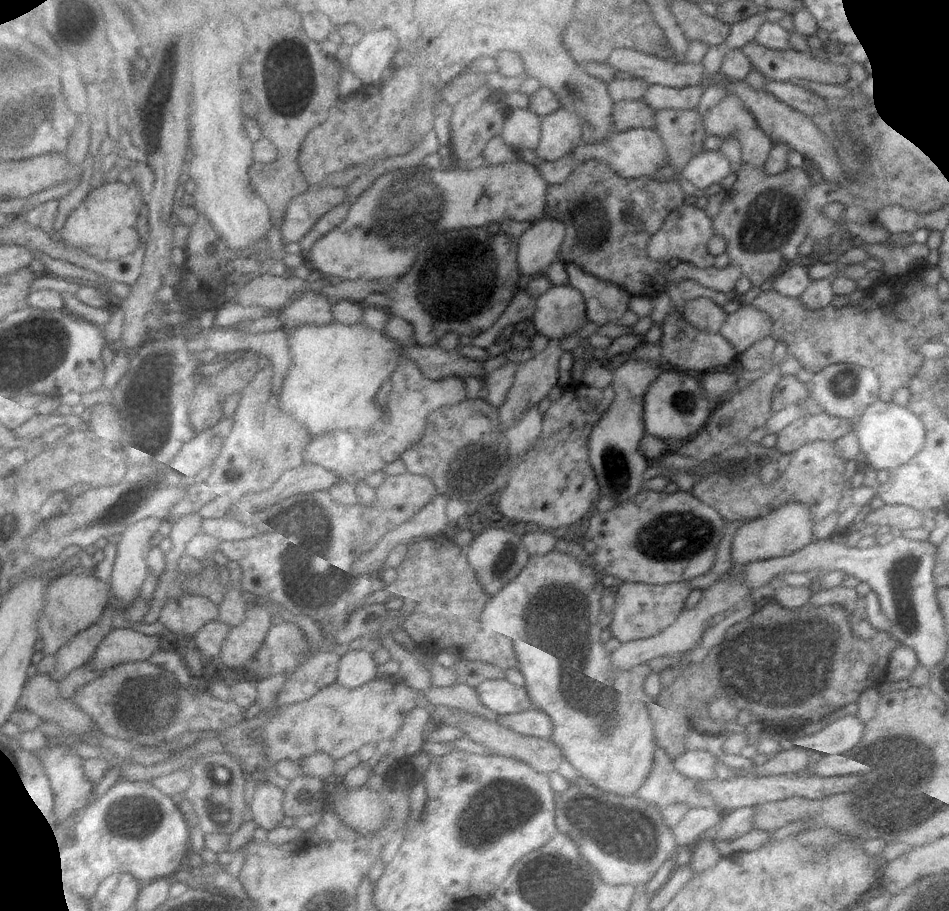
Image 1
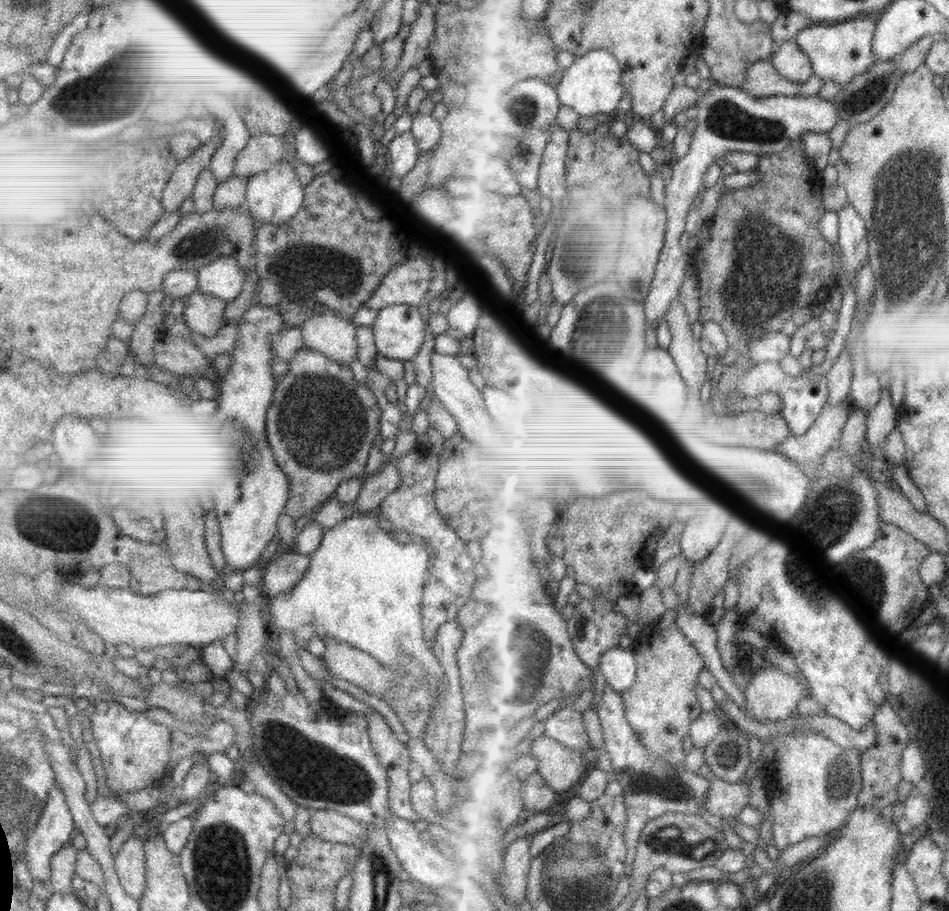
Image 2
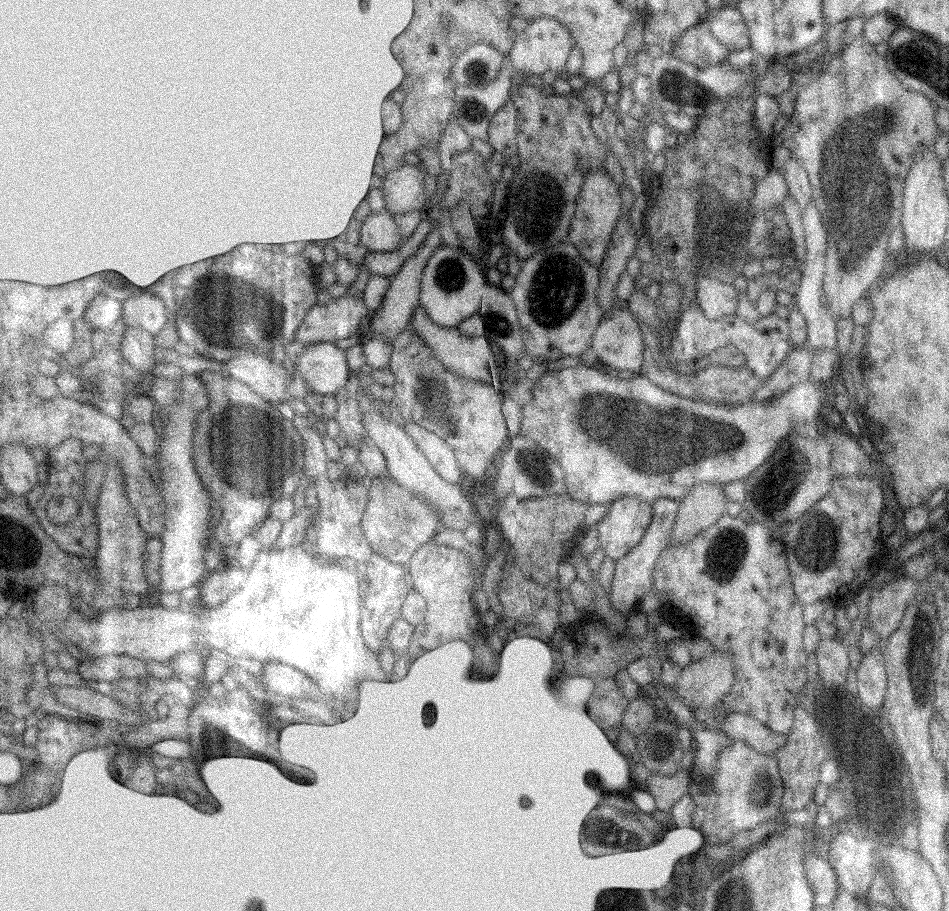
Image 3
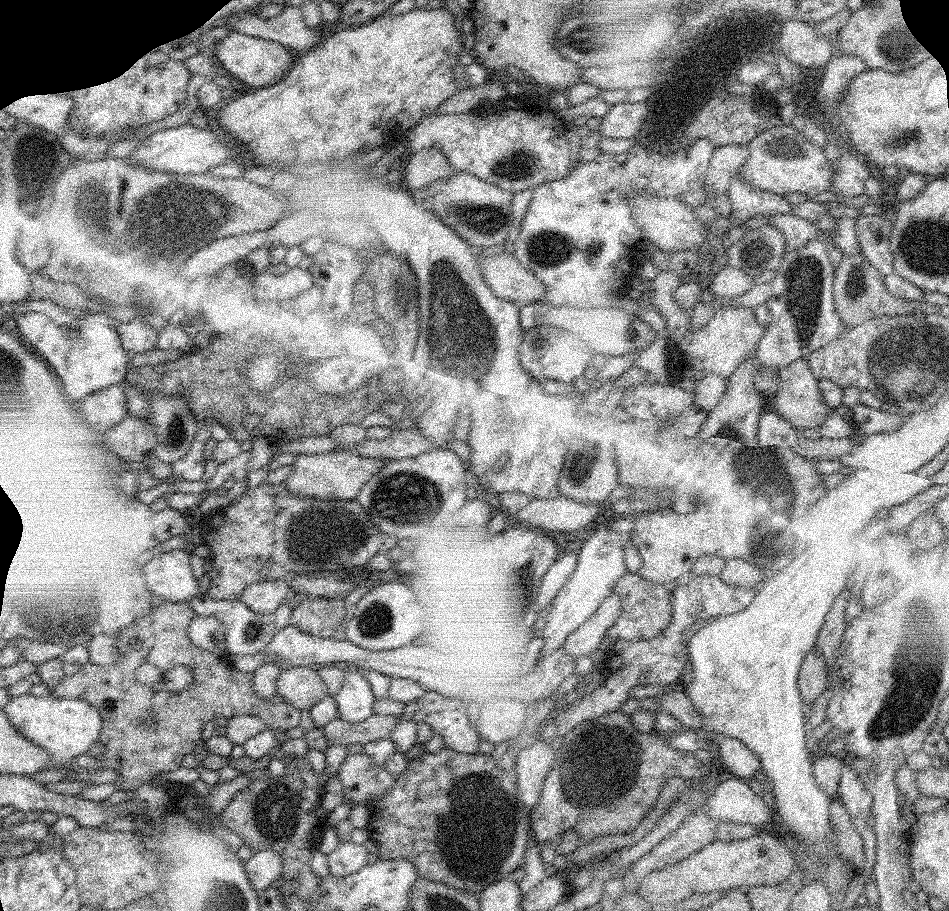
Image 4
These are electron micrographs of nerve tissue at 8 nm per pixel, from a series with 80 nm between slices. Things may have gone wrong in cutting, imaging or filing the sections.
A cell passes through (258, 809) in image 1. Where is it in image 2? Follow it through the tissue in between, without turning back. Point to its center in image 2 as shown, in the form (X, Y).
(726, 800)

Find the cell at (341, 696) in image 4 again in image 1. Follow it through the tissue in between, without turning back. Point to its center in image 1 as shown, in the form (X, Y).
(703, 315)

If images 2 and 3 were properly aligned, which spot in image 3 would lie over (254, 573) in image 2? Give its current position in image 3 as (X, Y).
(195, 591)

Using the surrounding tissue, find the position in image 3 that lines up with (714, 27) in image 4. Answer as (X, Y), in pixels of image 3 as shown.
(891, 768)

